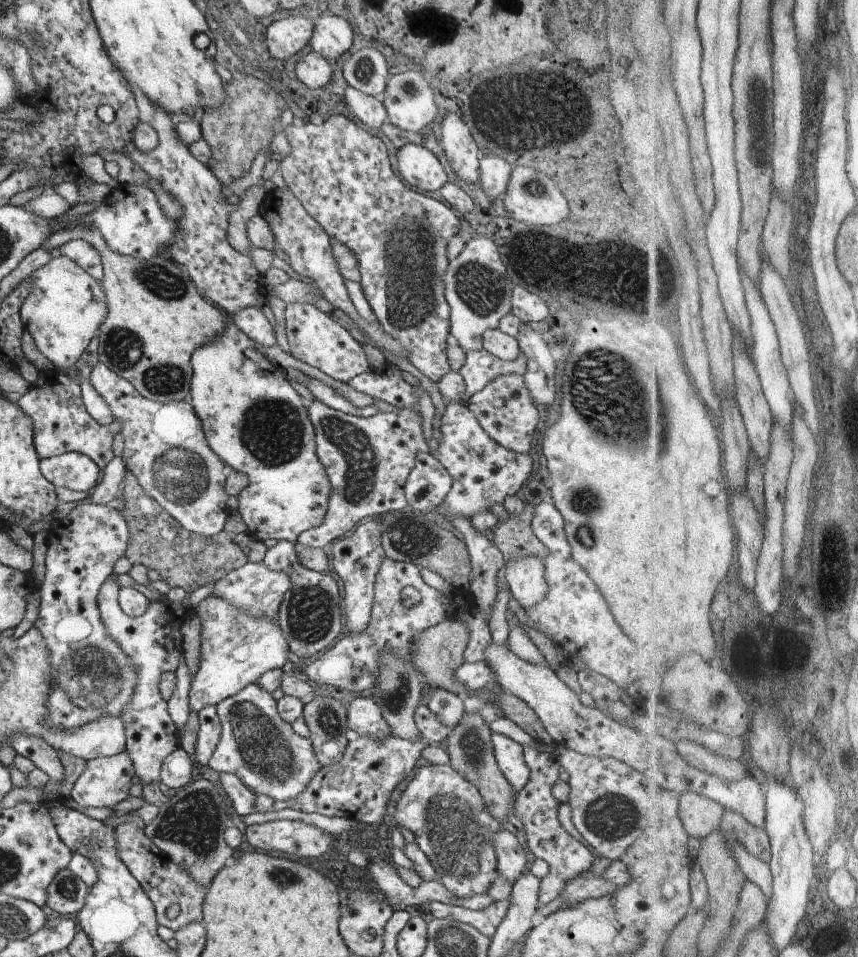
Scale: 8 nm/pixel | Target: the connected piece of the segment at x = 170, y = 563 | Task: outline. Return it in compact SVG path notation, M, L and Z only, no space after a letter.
M130 471L125 474L123 482L121 491L126 508L122 511L122 516L126 518L132 535L125 556L132 563L129 575L134 578L138 586L152 587L148 571L153 569L159 572L160 580L166 581L170 588L181 587L187 594L191 594L202 585L215 583L248 562L242 547L234 543L233 535L224 530L211 537L182 530L182 534L177 532L174 540L166 540L160 534L160 530L165 526L171 527L167 520L174 520L174 517L170 516L154 499L147 496Z

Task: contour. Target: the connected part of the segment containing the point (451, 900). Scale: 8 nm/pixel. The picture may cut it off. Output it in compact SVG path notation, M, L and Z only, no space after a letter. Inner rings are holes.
M370 861L366 867L370 872L370 880L376 889L383 894L392 908L419 908L421 904L437 900L446 904L466 907L479 911L494 903L488 894L478 894L468 898L454 896L446 890L441 881L436 878L422 881L419 886L410 887L404 883L396 872L396 868L388 861Z

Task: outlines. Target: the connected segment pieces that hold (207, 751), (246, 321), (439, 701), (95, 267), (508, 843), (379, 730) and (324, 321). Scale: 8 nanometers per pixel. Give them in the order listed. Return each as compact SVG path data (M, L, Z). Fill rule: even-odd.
M210 705L199 712L200 729L197 733L194 756L203 765L209 764L212 753L221 735L221 722L217 715L217 707Z
M250 307L242 309L234 315L234 323L247 336L261 347L273 347L276 345L274 335L274 322L271 315L265 313L262 308Z
M435 687L431 692L426 706L450 730L454 728L465 713L463 697L455 695L442 687Z
M70 239L64 242L61 254L73 260L80 268L83 268L92 278L101 282L103 266L99 249L92 246L84 239Z
M510 826L493 836L493 848L497 854L497 872L508 882L513 882L522 874L526 866L526 852Z
M360 697L347 705L348 729L357 732L360 737L382 742L392 734L389 724L383 720L380 707L372 699Z
M287 303L285 308L286 338L292 357L317 368L332 378L348 383L351 378L368 370L367 354L346 328L327 313L310 303Z

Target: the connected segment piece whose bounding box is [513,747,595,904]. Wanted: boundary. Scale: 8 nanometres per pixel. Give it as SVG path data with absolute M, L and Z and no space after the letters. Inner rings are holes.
M524 747L523 753L531 775L524 788L516 794L513 817L515 823L525 831L532 854L549 864L550 870L541 880L539 904L550 904L551 900L561 896L569 880L588 871L595 859L592 850L566 832L558 820L559 801L552 795L552 787L558 780L561 767L558 754L553 751L552 754L543 755L539 749L532 747Z

